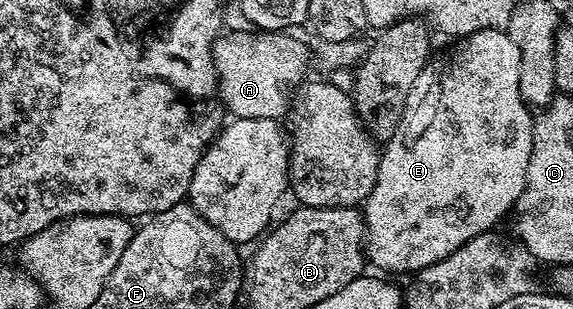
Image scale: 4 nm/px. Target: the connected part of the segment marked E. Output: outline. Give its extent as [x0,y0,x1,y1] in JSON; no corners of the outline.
[364,29,534,275]

